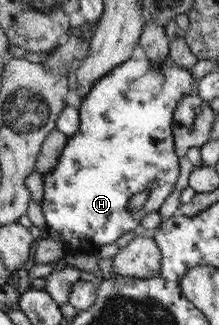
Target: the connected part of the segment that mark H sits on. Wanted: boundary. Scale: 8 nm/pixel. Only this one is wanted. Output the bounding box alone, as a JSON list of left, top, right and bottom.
[40,56,196,252]

